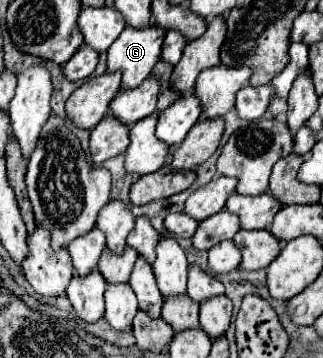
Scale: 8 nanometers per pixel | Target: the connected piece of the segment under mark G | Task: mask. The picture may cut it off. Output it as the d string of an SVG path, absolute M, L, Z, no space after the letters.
M125 27L121 37L107 51L109 71L123 73L123 87L131 89L151 73L153 65L161 59L161 45L167 31L163 27Z

